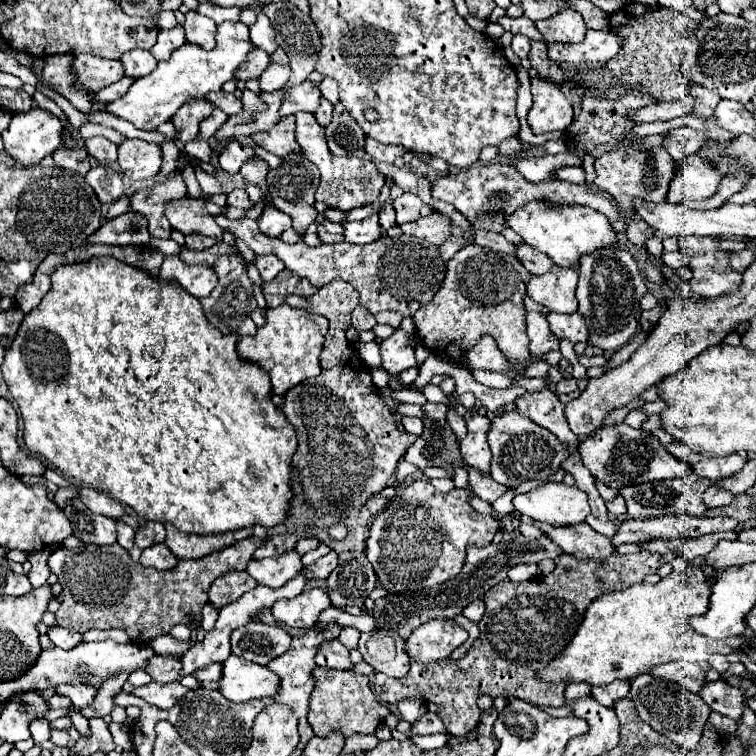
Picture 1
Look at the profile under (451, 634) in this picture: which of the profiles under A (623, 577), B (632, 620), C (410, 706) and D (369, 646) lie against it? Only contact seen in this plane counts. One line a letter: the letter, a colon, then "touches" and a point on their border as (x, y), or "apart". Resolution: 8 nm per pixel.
A: touches (427, 662)
B: apart
C: apart
D: touches (404, 651)

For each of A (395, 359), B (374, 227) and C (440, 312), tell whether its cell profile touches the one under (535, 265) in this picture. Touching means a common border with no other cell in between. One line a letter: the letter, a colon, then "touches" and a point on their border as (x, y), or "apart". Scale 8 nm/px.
A: apart
B: apart
C: touches (524, 265)

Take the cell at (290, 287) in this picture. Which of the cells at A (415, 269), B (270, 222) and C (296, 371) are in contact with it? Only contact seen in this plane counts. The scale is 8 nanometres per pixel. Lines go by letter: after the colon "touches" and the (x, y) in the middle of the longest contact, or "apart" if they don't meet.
A: touches (302, 276)
B: apart
C: touches (276, 307)

